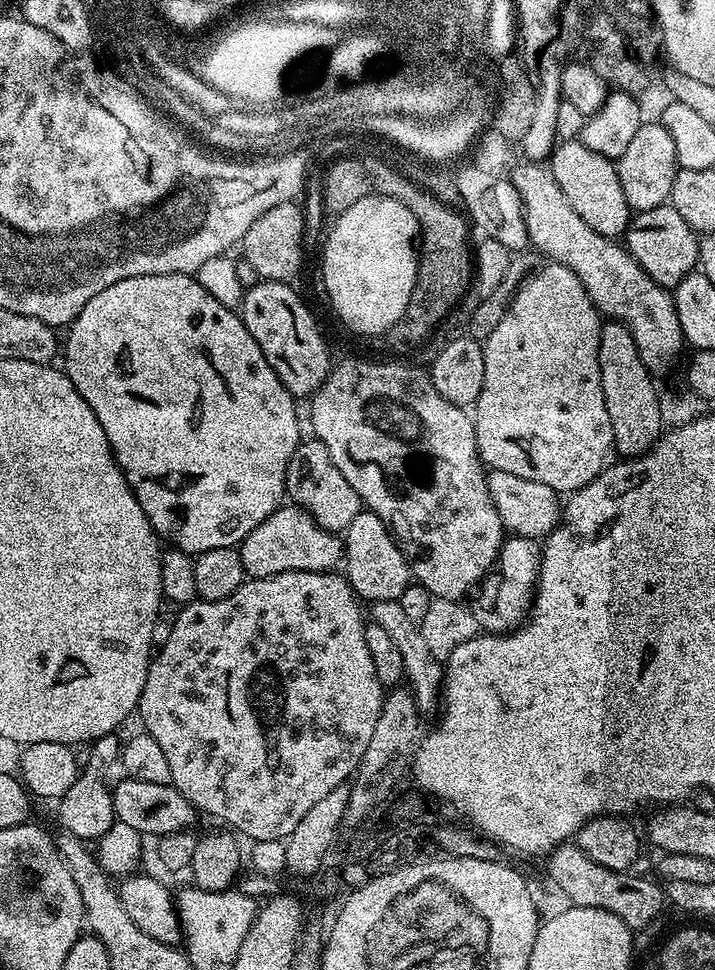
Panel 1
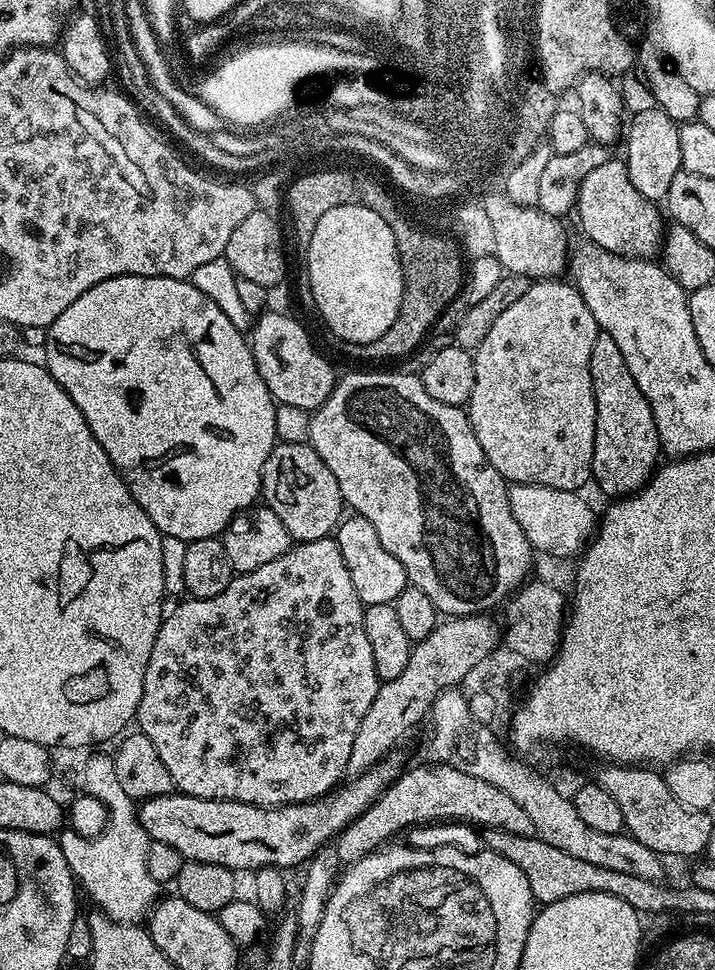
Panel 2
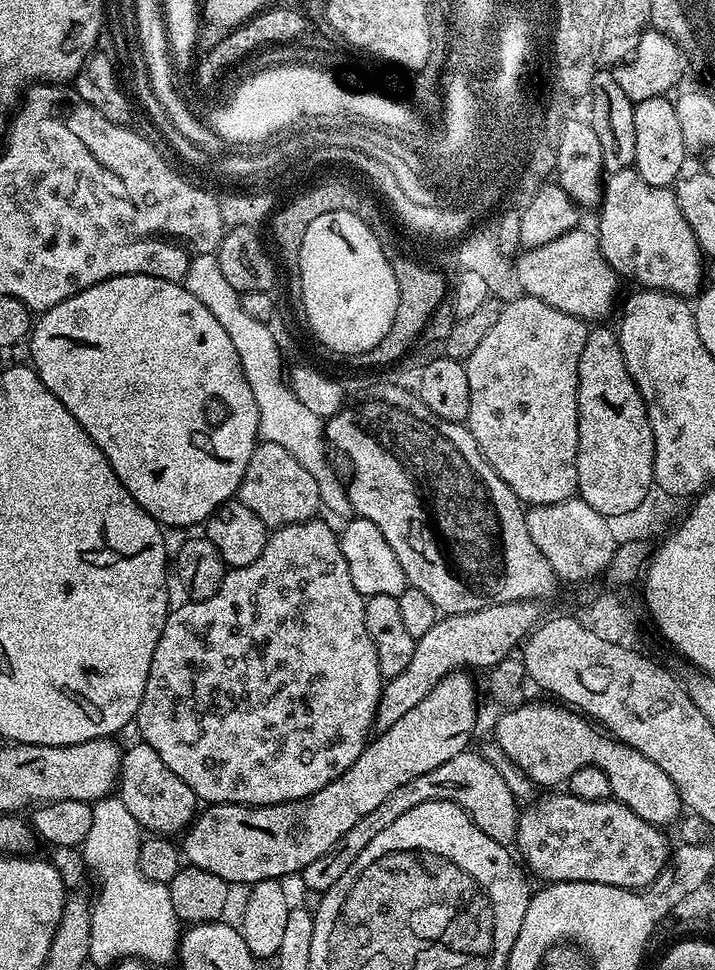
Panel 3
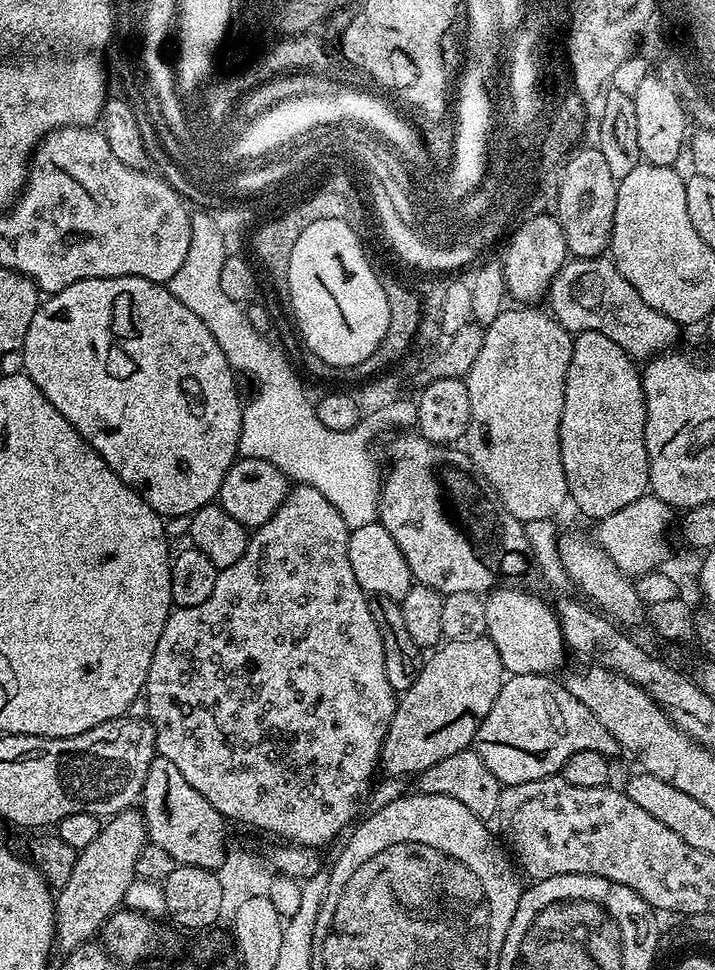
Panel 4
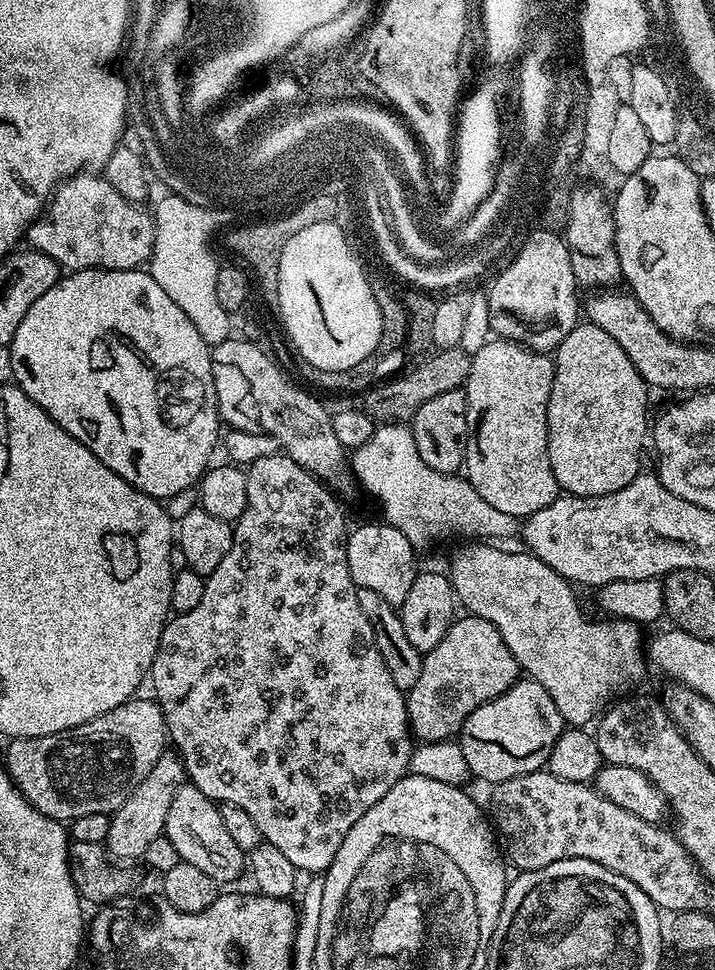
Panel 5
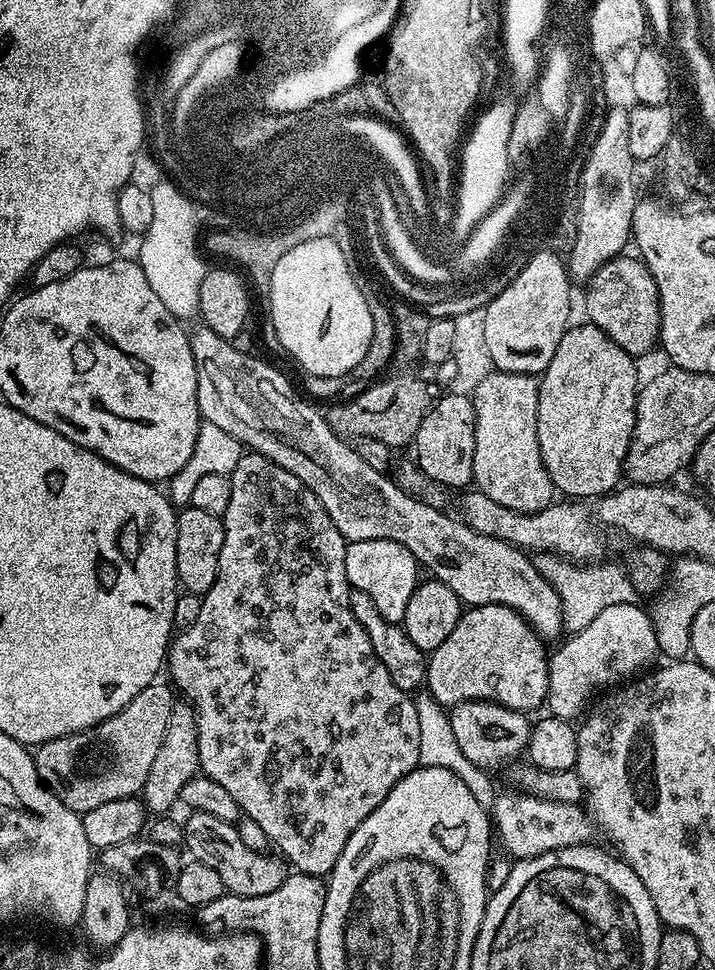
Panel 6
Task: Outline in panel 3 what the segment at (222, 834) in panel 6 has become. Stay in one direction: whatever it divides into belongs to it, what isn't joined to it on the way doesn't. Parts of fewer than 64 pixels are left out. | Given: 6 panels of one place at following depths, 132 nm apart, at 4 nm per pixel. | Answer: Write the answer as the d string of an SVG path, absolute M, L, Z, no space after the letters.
M136 742L132 749L124 752L120 763L118 797L137 819L141 829L148 831L149 828L149 833L165 838L175 837L175 832L183 833L198 815L194 790L190 790L190 786L186 786L186 782L182 782L182 778L178 778L178 774L174 774L162 758L158 758L158 750L143 742Z

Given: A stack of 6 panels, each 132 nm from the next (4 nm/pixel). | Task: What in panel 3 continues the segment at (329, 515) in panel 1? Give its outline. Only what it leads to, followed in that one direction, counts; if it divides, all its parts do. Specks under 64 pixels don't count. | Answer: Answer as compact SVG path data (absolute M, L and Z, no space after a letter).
M278 442L257 443L254 454L250 456L250 466L246 466L246 474L240 483L238 498L248 509L254 510L258 518L262 518L269 530L311 520L322 508L314 474L310 474L294 454L278 446Z

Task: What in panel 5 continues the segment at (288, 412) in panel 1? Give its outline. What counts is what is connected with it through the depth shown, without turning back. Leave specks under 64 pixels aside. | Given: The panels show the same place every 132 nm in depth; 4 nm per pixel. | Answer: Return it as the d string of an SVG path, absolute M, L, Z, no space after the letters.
M82 268L61 275L60 281L50 286L50 290L46 290L46 294L42 294L42 298L38 298L38 302L34 302L30 310L26 310L26 318L18 322L18 330L14 330L14 338L7 349L12 380L16 387L21 388L38 406L42 406L42 410L46 410L46 414L50 414L50 418L58 422L58 426L62 426L62 430L78 438L78 442L82 442L86 450L93 452L103 464L114 470L114 474L130 482L130 486L134 486L139 492L167 502L172 496L189 491L213 463L212 451L218 448L218 441L222 436L222 421L216 405L212 348L202 338L202 334L198 334L198 326L194 326L194 322L190 322L190 318L186 318L186 314L182 314L179 306L170 299L170 294L166 294L166 290L162 290L162 286L154 282L151 271L134 268Z

